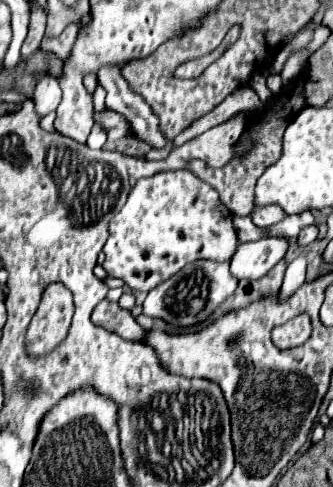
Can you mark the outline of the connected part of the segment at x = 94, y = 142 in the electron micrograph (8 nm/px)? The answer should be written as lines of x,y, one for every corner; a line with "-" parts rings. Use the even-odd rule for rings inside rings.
95,124
92,128
92,134
88,136
88,142
86,144
88,144
88,148
98,150
98,146
102,146
106,140
106,131
99,124

